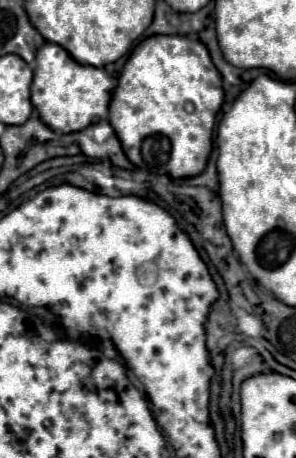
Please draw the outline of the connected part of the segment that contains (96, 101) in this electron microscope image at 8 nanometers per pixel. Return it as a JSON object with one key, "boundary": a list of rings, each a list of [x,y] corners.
{"boundary":[[[45,42],[37,50],[35,60],[37,66],[33,69],[31,104],[49,128],[69,134],[107,118],[107,106],[115,90],[115,80],[104,68],[81,66],[67,54],[67,50],[51,42]]]}

